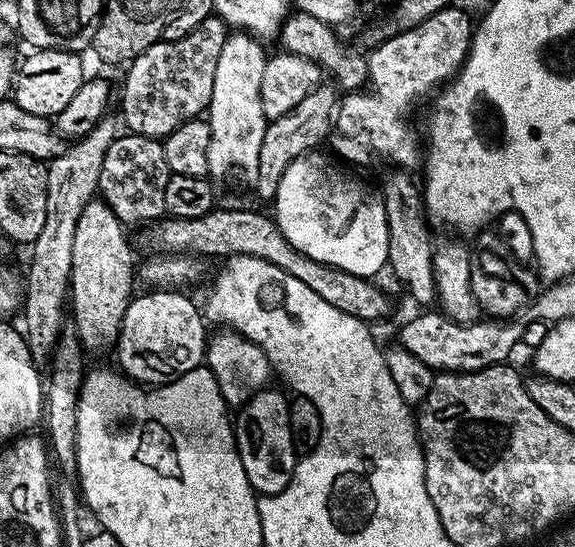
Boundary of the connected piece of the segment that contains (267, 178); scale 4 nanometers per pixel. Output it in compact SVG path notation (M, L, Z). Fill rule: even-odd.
M320 84L316 90L309 92L293 112L287 112L285 116L272 119L266 128L265 137L261 142L260 159L258 160L257 180L253 183L258 196L272 201L276 194L277 185L281 176L285 176L285 168L293 164L303 154L309 154L320 149L323 141L332 137L335 129L335 120L339 116L339 104L341 94L334 90L334 85Z

